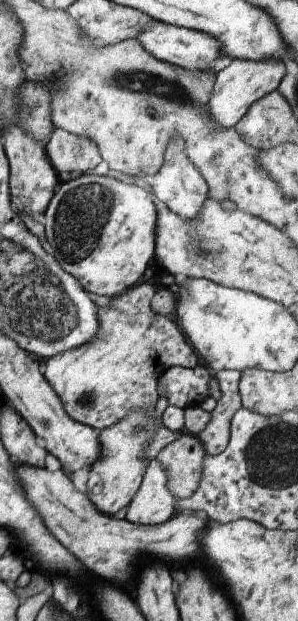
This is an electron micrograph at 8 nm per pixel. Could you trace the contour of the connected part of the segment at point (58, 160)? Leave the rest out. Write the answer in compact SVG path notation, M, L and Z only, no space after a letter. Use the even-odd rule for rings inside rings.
M54 128L44 146L58 175L85 172L103 160L93 139L67 132L62 128Z

